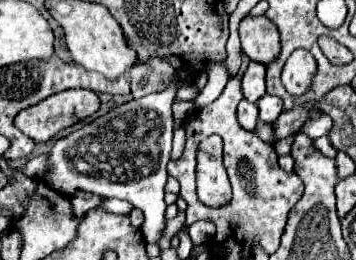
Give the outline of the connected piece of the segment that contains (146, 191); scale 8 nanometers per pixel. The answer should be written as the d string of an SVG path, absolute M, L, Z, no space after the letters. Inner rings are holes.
M175 70L175 80L171 80L163 92L117 106L91 124L57 140L47 152L47 170L43 174L43 182L69 198L81 190L101 198L121 198L135 204L145 214L145 222L141 226L145 242L159 242L165 230L167 208L163 202L163 186L169 178L167 162L173 136L171 104L181 84L191 82L199 74L201 72Z

